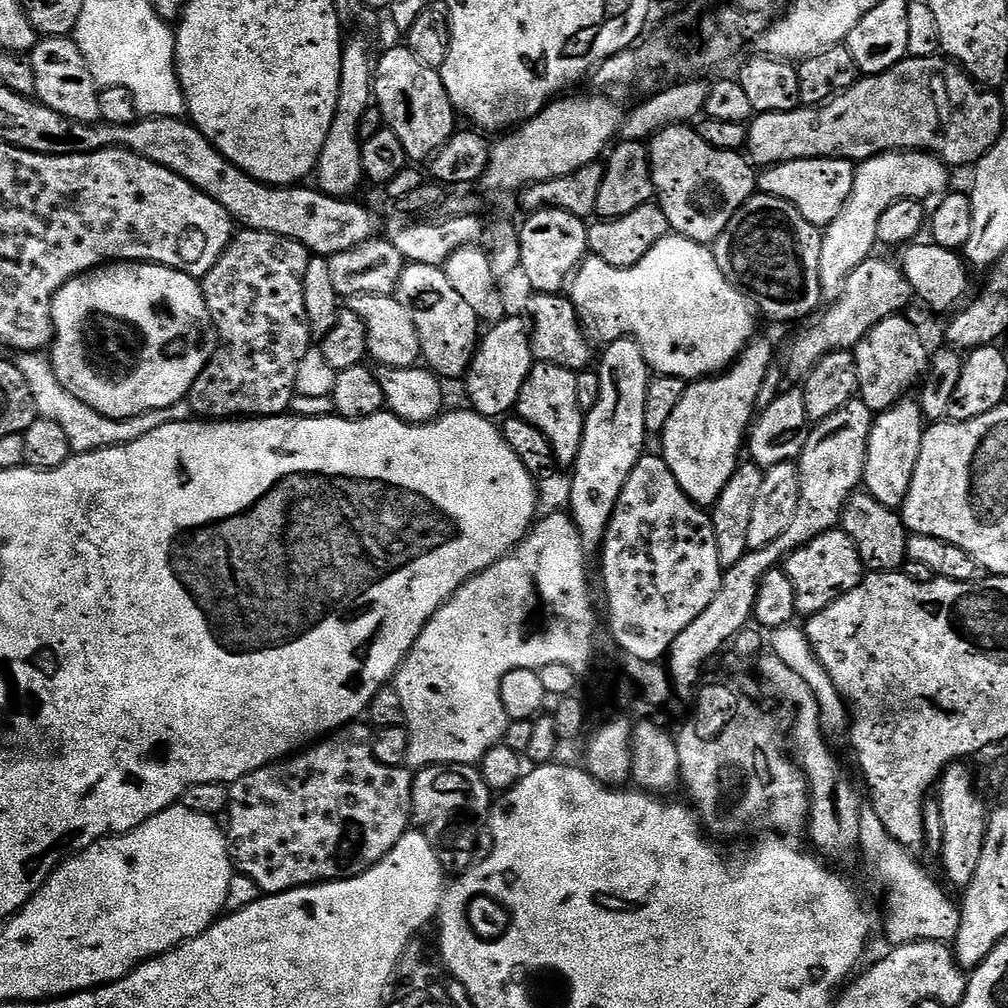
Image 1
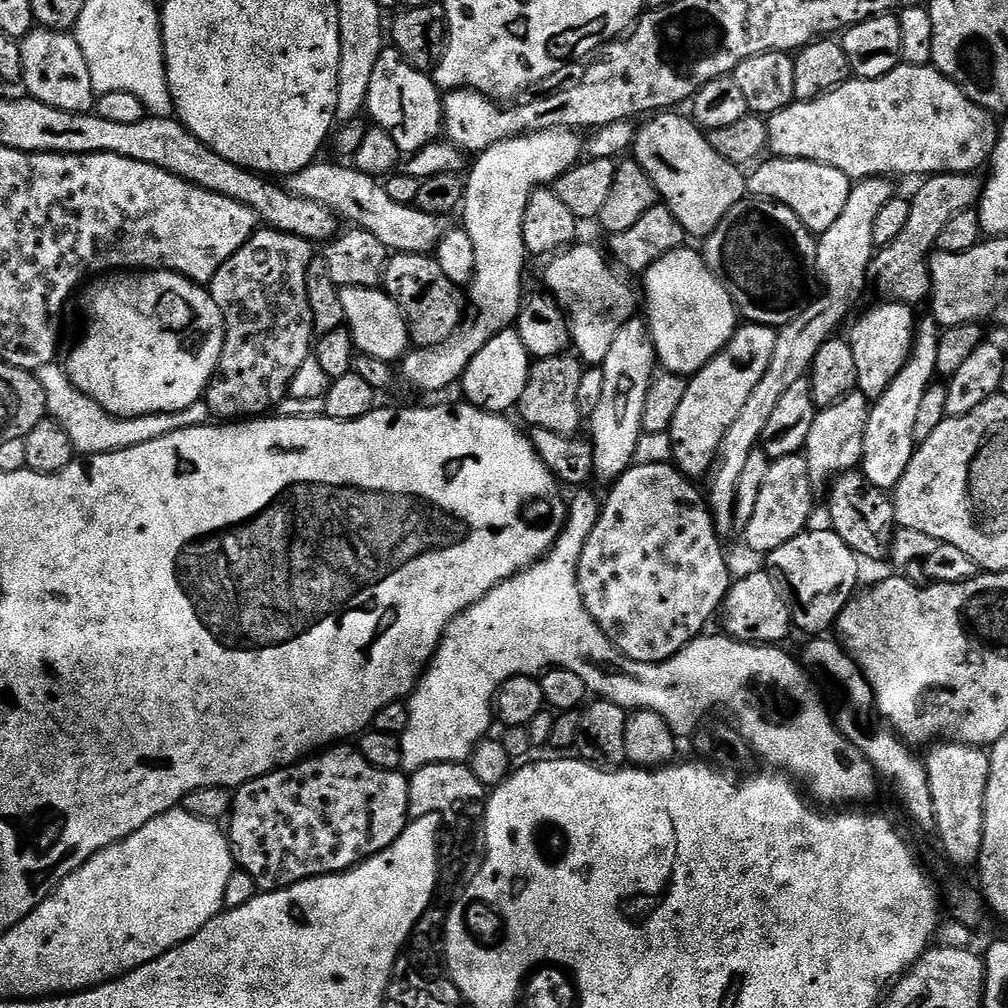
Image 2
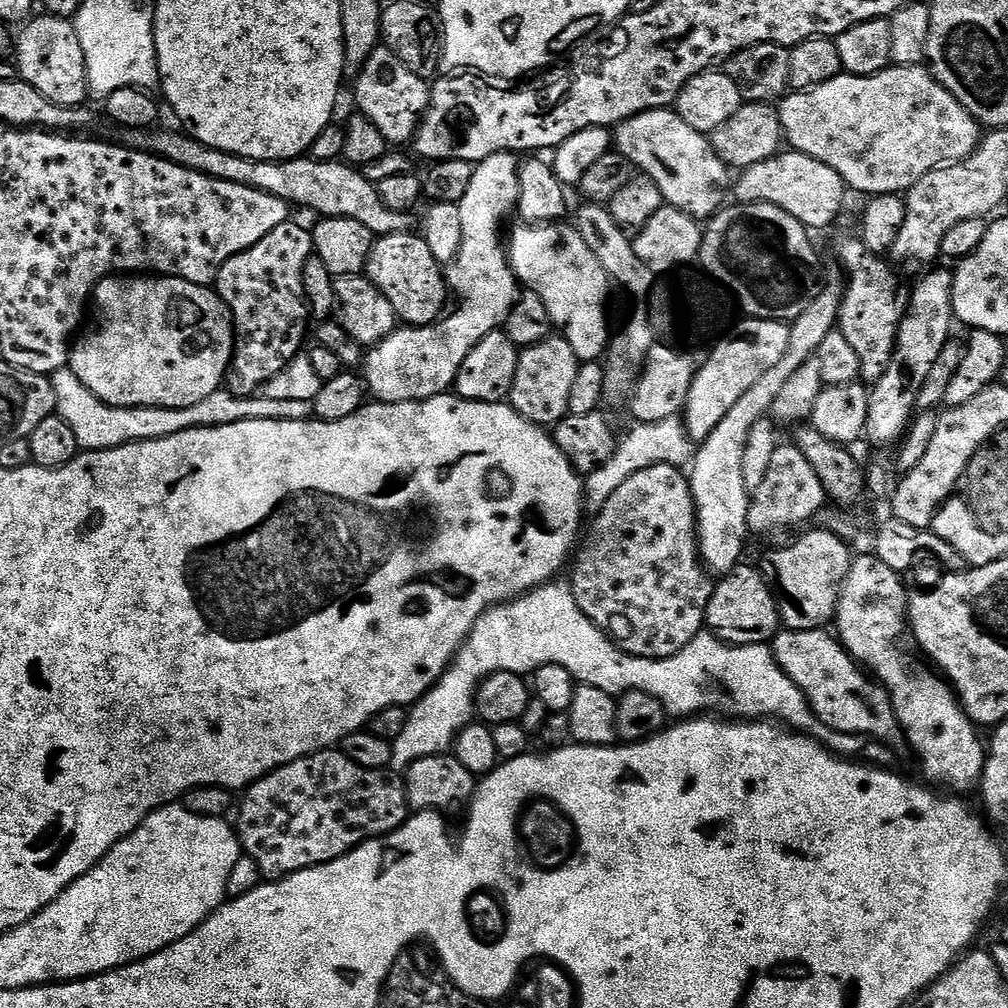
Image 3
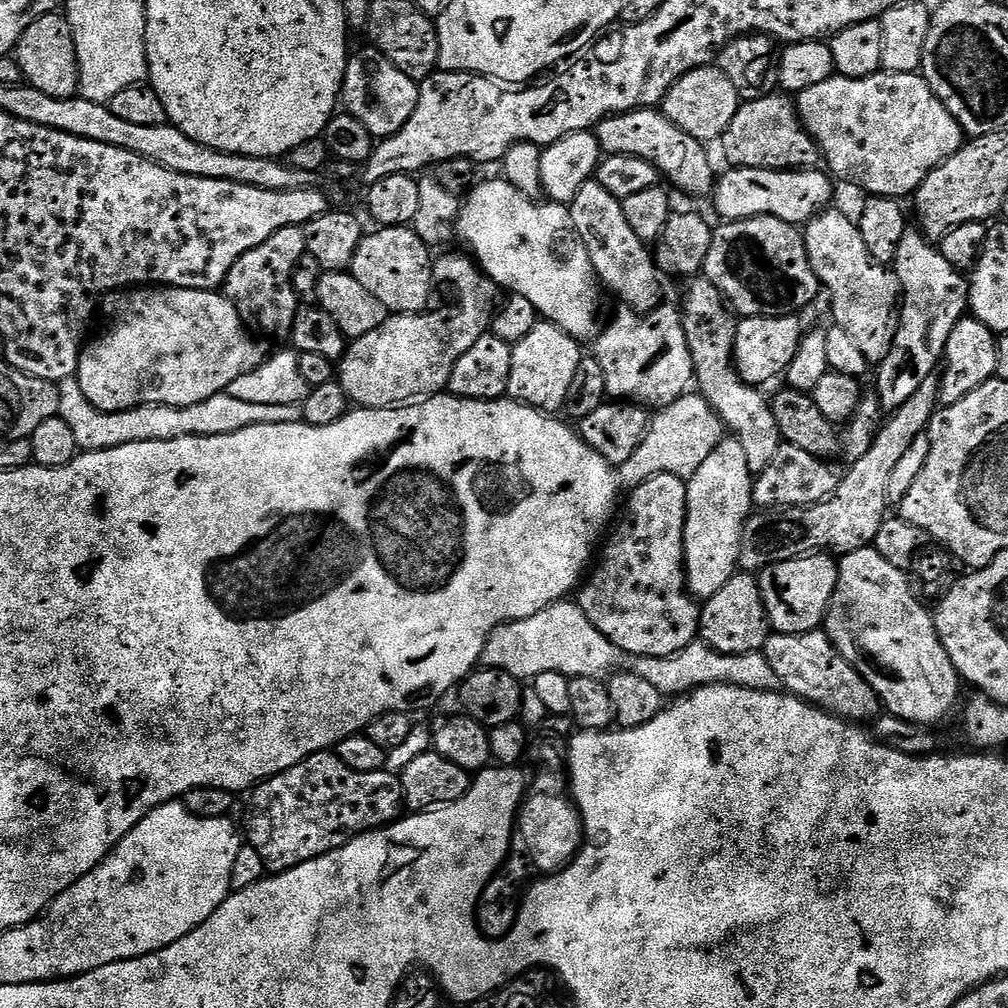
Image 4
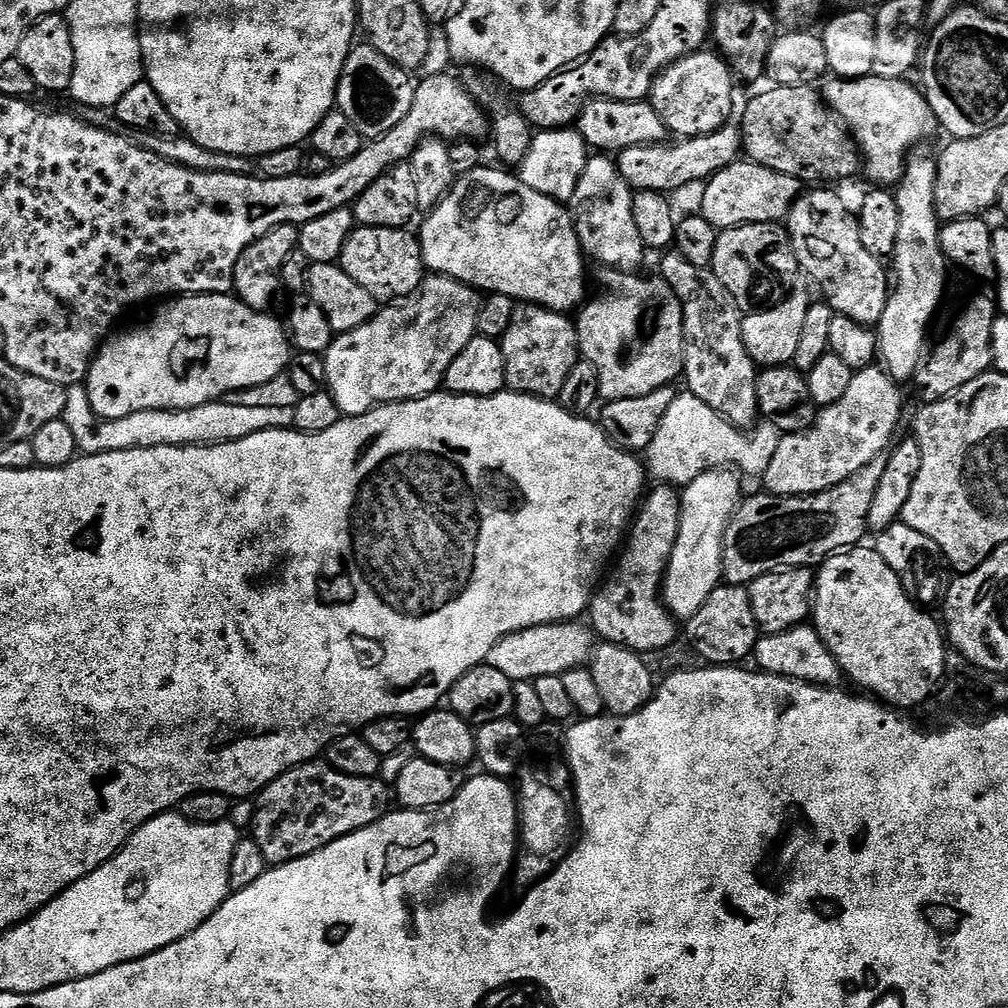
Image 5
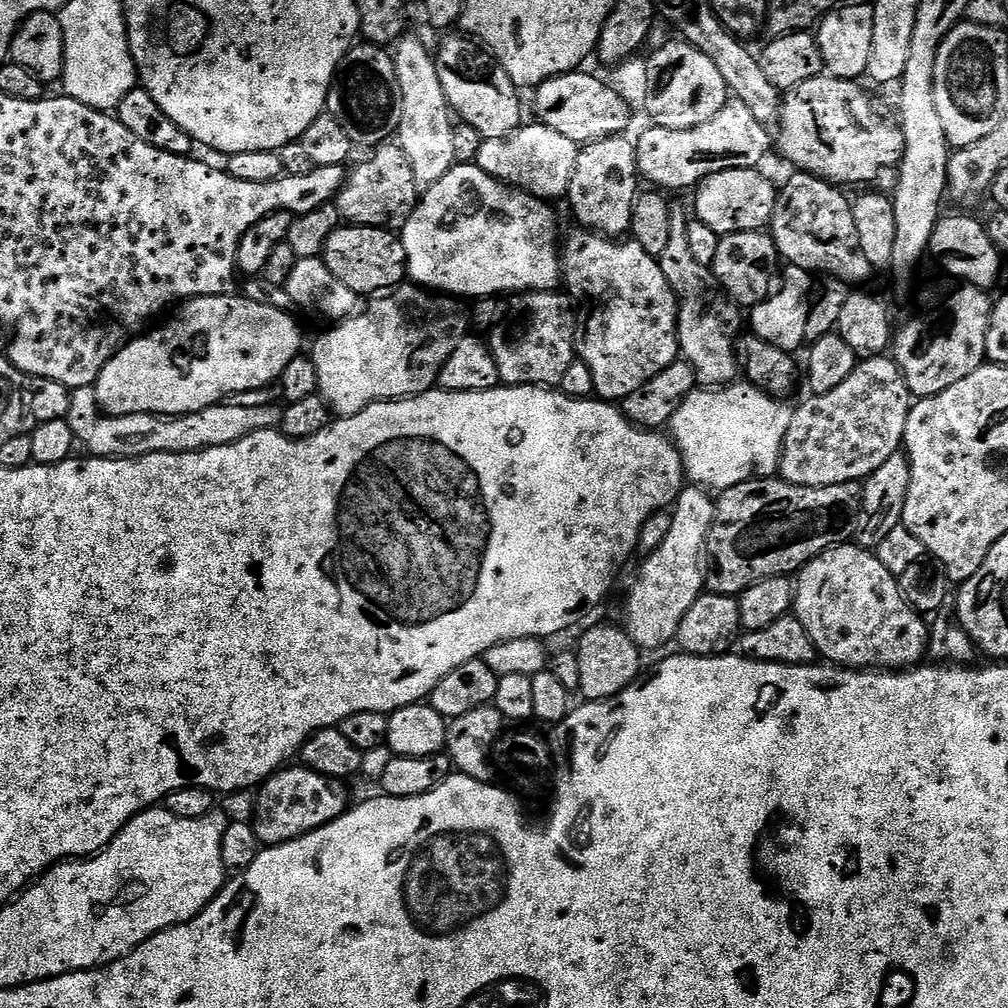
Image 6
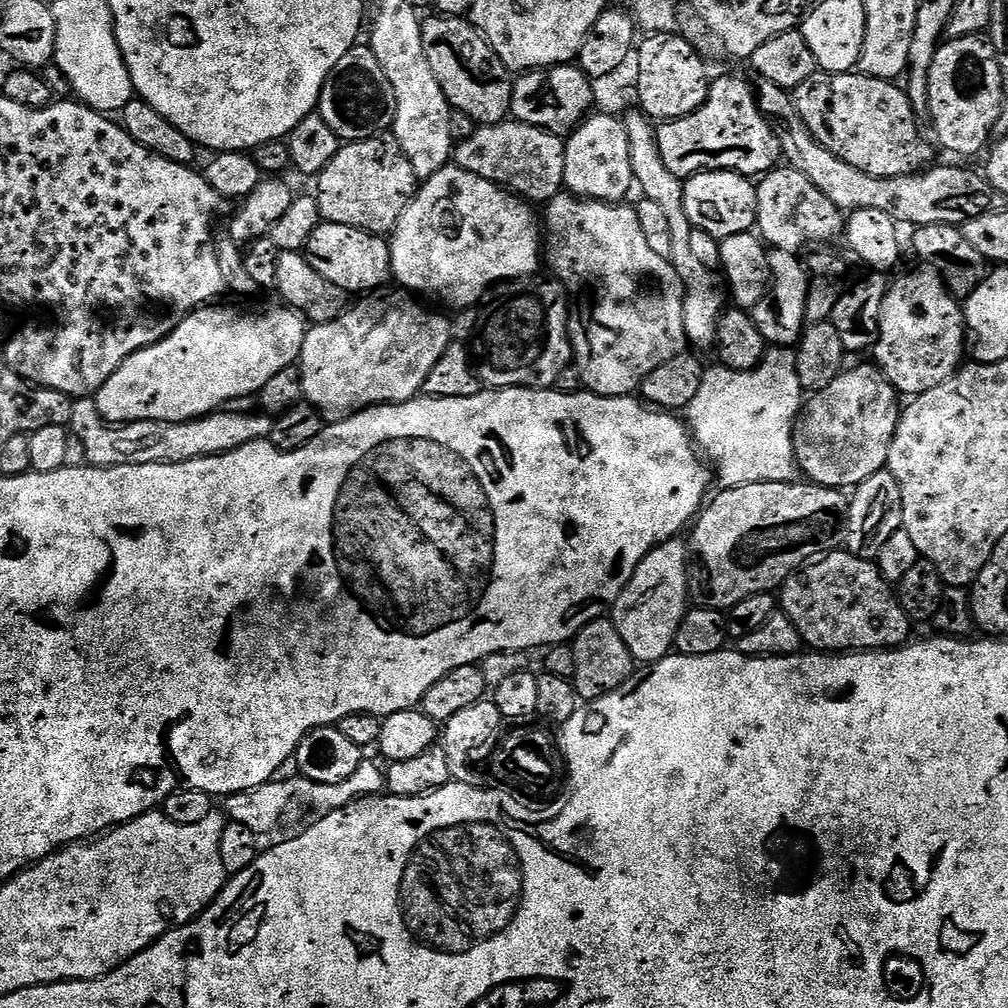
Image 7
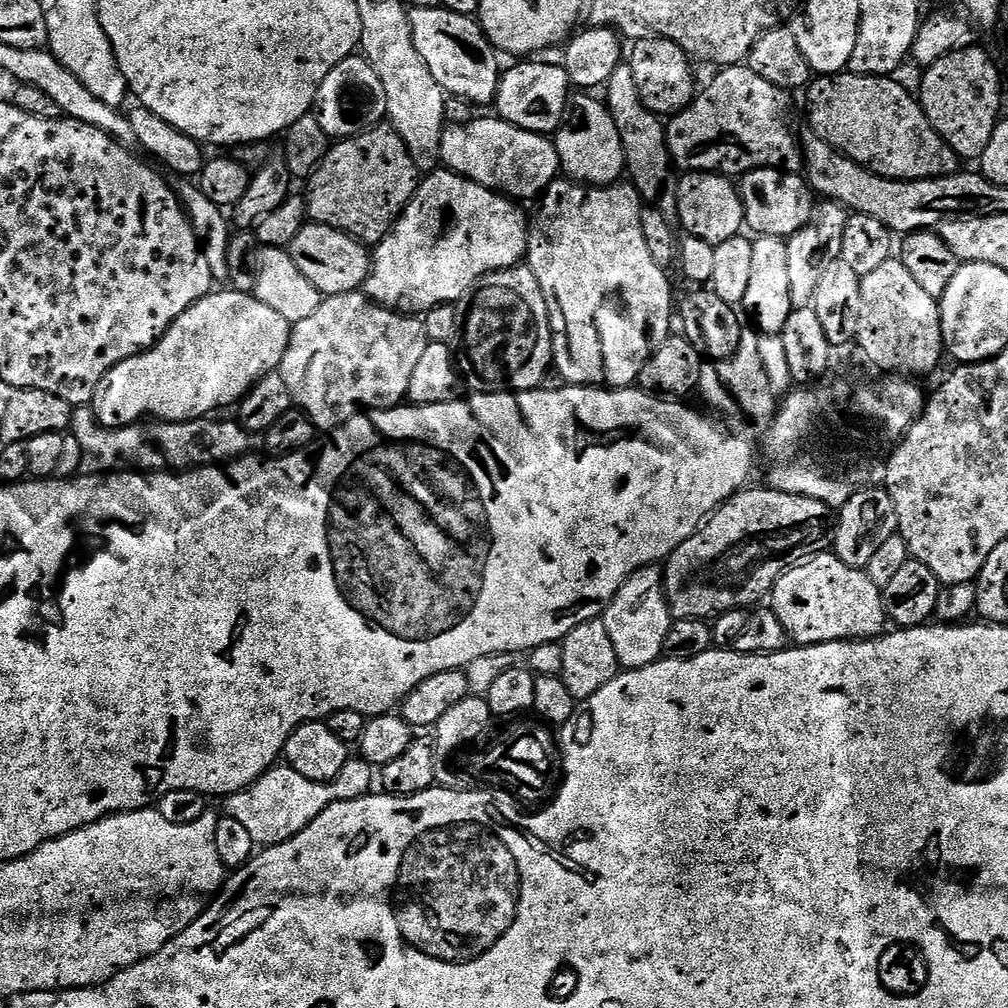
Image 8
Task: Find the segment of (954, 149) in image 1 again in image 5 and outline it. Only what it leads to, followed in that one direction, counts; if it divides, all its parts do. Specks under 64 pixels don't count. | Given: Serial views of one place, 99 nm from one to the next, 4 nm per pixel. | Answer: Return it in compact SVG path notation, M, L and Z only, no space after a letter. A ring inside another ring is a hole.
M870 75L857 80L832 78L822 88L824 103L840 117L860 149L863 175L868 175L876 186L899 184L904 165L908 163L913 149L923 145L920 143L930 139L935 132L941 131L923 91L917 85L915 88L908 83L907 79L895 80Z

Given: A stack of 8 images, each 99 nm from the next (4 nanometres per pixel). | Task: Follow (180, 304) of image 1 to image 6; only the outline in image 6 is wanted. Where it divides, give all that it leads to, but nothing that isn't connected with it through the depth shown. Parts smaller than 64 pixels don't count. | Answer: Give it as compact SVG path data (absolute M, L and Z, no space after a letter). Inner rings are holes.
M233 294L230 296L197 296L196 299L187 301L181 308L184 309L181 310L180 316L174 317L165 328L156 328L149 336L140 334L135 338L129 339L121 347L120 351L115 352L110 358L110 362L106 362L106 366L100 371L100 377L96 379L94 391L97 405L107 415L129 416L130 414L146 414L148 412L151 416L163 416L167 418L170 416L185 416L186 414L201 412L207 408L213 408L215 404L223 402L227 396L275 385L280 379L282 370L286 370L286 366L290 366L290 362L294 357L301 355L300 328L296 325L296 320L292 317L293 313L291 311L276 309L274 306L259 305L258 302L249 300L243 294Z

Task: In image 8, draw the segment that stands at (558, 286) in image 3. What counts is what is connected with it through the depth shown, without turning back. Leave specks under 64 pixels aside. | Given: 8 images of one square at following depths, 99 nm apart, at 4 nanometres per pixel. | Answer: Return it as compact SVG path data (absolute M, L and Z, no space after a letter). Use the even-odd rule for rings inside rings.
M439 171L440 172L432 172L425 180L423 177L423 179L419 181L417 190L415 194L412 195L412 200L404 207L404 212L400 215L400 219L396 221L392 231L375 245L375 248L377 248L376 252L374 248L374 255L372 256L372 272L366 278L362 289L364 295L367 296L369 300L374 300L378 304L400 310L420 310L416 308L427 310L436 307L437 304L456 304L460 302L460 299L462 299L464 295L467 297L469 293L477 287L478 282L483 281L488 273L494 272L498 268L515 267L521 259L527 255L530 220L528 214L525 214L517 205L519 204L517 201L497 192L494 188L487 188L474 180L468 180L465 176L459 176L459 174L454 171Z

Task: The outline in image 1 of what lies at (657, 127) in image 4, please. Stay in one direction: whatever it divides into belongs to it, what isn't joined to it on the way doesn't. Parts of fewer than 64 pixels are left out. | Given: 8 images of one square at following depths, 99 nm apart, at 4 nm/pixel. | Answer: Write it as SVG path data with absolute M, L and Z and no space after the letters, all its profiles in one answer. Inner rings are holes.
M673 124L656 133L656 135L651 137L650 140L650 159L652 162L652 187L654 189L654 196L658 201L658 206L666 214L669 229L671 229L675 235L684 236L686 239L693 240L699 244L711 245L715 242L722 234L722 230L726 230L726 226L731 222L731 220L736 219L740 209L744 207L745 202L752 199L752 197L757 195L758 192L758 172L750 163L747 155L741 154L740 152L718 150L714 146L710 146L701 138L699 131L692 126Z

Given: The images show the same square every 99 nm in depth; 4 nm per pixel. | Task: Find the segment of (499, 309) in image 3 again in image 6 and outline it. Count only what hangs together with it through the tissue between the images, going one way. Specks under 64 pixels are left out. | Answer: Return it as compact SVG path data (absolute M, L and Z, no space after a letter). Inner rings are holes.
M404 286L391 295L384 294L373 299L363 312L329 327L332 329L322 333L317 338L316 345L310 349L314 370L318 370L318 395L327 402L329 409L337 417L343 418L358 414L371 404L420 396L429 391L439 381L440 368L446 358L454 354L454 346L458 346L458 342L469 331L470 320L466 308L460 304L463 303L459 299L447 294L429 294L416 286ZM404 312L410 314L416 332L406 332Z

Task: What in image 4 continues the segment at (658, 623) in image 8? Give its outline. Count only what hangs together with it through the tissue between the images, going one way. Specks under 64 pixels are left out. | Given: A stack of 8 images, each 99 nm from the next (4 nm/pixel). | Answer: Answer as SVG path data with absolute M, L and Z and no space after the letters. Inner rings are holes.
M724 438L715 450L706 458L702 466L687 481L688 509L686 510L686 530L684 531L684 578L686 587L697 601L710 599L730 578L735 576L740 562L740 535L744 523L754 511L752 486L754 474L746 462L746 450L734 438Z

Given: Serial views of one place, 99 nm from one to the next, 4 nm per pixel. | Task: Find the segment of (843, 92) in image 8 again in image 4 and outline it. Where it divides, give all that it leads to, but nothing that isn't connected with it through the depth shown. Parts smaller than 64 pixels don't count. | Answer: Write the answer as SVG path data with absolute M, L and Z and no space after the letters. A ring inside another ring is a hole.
M769 94L756 100L744 100L718 141L727 162L733 168L758 170L812 170L821 163L820 147L805 130L796 110L795 99L788 94Z

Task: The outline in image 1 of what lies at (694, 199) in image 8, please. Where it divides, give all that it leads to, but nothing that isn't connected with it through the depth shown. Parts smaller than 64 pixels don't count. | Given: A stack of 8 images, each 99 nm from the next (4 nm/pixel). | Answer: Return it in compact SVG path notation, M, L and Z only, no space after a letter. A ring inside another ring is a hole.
M795 160L765 167L758 176L758 188L763 195L784 200L818 229L825 229L838 214L852 193L856 168L851 160Z

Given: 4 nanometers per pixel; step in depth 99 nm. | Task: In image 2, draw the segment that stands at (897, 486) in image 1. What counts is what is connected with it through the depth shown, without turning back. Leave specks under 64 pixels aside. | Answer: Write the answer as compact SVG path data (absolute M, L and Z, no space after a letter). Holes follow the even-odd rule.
M931 318L921 319L916 325L916 339L912 341L912 353L902 366L902 370L890 382L890 386L868 409L866 438L862 446L862 458L859 467L866 479L876 488L894 490L910 466L910 458L915 454L918 441L914 434L914 418L918 418L918 405L922 394L926 394L928 385L937 375L938 342L941 329Z

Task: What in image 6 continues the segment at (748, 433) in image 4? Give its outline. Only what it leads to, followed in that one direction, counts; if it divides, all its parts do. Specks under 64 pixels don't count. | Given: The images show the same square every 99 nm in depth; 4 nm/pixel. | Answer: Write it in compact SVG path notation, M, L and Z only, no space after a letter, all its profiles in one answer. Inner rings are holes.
M679 206L673 207L670 242L658 257L660 269L662 274L666 274L666 282L670 282L670 286L676 291L678 301L676 333L680 343L680 356L694 370L697 385L725 386L733 383L738 376L736 364L738 365L738 337L741 335L742 309L725 292L711 268L694 262L686 239L688 222L689 217L684 216L683 210Z

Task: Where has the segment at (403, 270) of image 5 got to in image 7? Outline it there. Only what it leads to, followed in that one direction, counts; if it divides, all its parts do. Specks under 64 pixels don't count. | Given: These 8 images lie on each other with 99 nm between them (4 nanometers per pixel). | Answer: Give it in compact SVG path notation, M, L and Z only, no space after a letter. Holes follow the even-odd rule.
M322 222L317 226L302 249L310 266L326 278L333 289L356 294L372 294L375 288L389 283L392 274L392 250L384 236L364 232L361 228L351 228L341 224Z

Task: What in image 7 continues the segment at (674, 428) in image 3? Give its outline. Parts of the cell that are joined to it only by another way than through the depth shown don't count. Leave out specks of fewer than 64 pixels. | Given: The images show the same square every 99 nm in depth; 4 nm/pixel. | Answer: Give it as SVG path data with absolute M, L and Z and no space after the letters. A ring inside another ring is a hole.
M788 346L769 347L752 370L739 370L723 364L707 367L698 393L684 410L693 441L713 464L721 489L764 482L793 483L800 474L793 448L795 423L804 405L804 389L798 378L796 354Z

